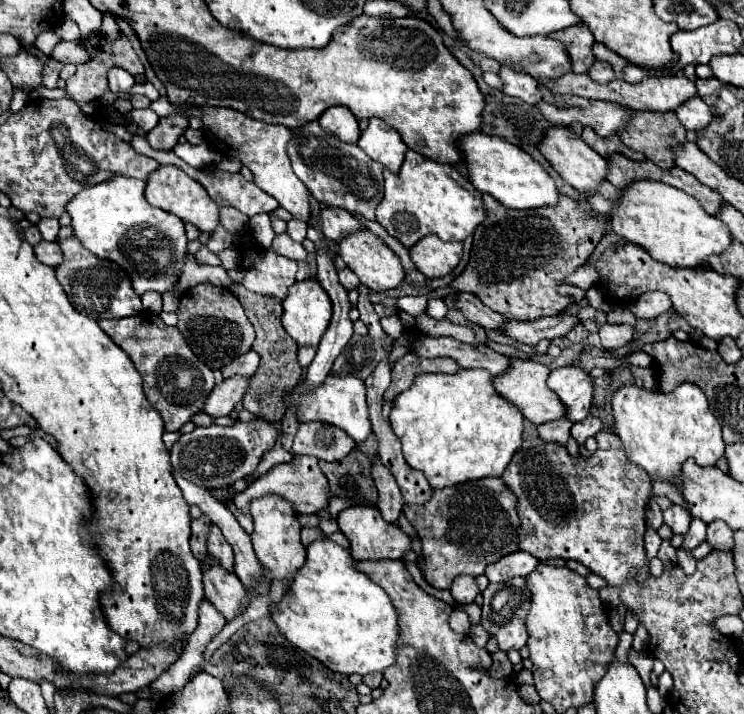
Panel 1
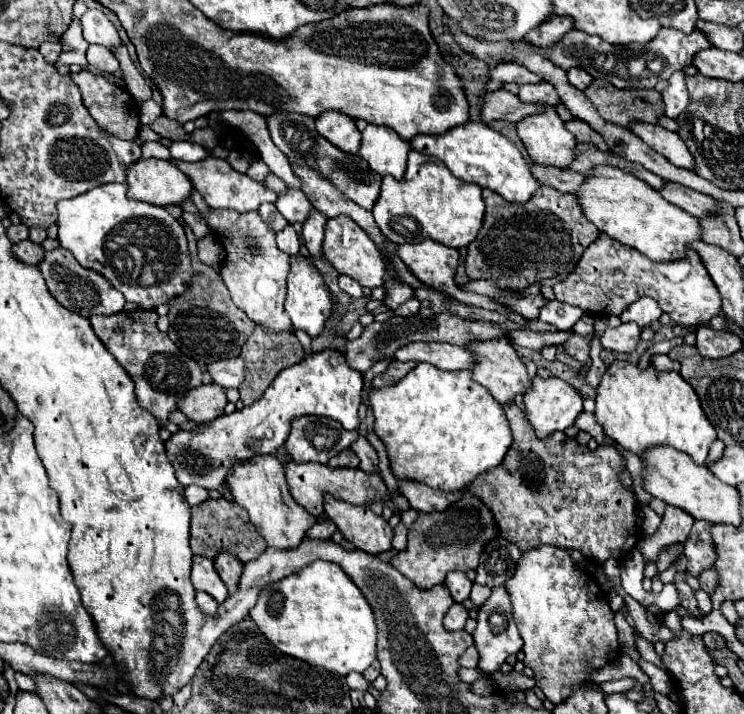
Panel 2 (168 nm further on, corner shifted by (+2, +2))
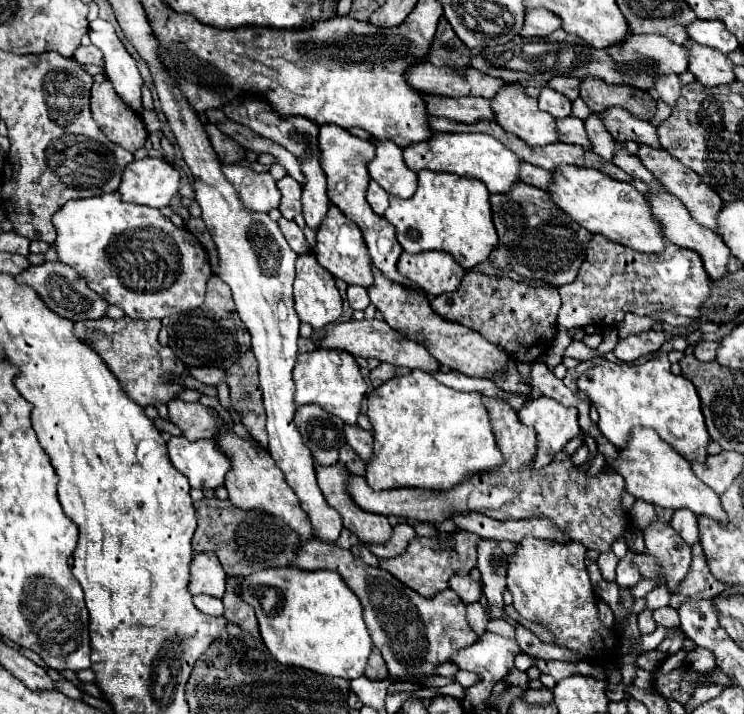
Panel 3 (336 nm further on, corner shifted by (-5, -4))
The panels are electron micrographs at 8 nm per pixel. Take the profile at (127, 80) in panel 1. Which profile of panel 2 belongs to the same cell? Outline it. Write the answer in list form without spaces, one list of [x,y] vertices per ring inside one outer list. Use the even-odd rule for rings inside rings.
[[[89,45],[87,61],[89,61],[89,65],[97,67],[101,73],[115,73],[115,71],[119,71],[119,61],[103,45]]]

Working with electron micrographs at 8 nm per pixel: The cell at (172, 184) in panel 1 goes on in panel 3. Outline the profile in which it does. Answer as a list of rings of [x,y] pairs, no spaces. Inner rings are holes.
[[[144,157],[126,165],[118,193],[126,203],[162,209],[178,193],[180,173],[162,159]]]

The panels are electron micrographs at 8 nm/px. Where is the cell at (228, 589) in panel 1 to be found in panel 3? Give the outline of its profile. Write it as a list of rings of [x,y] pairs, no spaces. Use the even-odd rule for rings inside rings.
[[[214,553],[192,555],[188,591],[193,596],[206,593],[212,597],[222,597],[226,593],[226,573],[222,565],[218,565],[218,557],[214,557]]]

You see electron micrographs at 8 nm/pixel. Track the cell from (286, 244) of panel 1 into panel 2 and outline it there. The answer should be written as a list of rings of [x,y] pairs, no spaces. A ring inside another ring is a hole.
[[[287,225],[283,231],[277,233],[277,247],[287,253],[287,255],[297,255],[299,253],[299,237],[291,225]]]

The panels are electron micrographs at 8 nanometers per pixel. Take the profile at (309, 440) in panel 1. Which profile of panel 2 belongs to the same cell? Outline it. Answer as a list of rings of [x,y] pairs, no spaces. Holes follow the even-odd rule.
[[[299,417],[291,423],[291,435],[285,449],[295,463],[327,463],[359,437],[357,431],[343,429],[329,417]]]

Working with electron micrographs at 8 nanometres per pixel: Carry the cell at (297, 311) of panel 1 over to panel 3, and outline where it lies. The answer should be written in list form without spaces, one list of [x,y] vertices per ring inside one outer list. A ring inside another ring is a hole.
[[[312,253],[298,255],[294,301],[300,321],[322,329],[334,323],[342,313],[342,297],[334,285],[334,277],[318,265]]]

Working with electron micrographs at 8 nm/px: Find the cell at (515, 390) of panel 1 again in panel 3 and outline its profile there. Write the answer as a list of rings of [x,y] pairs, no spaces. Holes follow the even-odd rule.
[[[372,267],[372,271],[374,271],[374,283],[368,287],[372,305],[378,311],[382,311],[384,321],[392,329],[396,329],[400,333],[410,333],[410,339],[424,345],[438,363],[448,365],[454,371],[462,371],[468,377],[488,377],[488,379],[492,377],[494,371],[506,369],[506,363],[510,361],[510,357],[502,349],[484,341],[480,337],[480,333],[438,317],[438,313],[434,313],[430,309],[428,299],[418,297],[418,293],[414,293],[414,289],[402,289],[402,285],[390,281],[388,277],[382,277],[382,273],[378,273],[378,269]]]

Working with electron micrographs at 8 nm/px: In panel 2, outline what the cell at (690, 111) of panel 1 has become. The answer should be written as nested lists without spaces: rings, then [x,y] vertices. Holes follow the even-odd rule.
[[[675,71],[669,77],[669,87],[663,91],[663,103],[665,103],[665,115],[671,119],[677,119],[679,113],[687,109],[689,95],[687,95],[683,71]]]

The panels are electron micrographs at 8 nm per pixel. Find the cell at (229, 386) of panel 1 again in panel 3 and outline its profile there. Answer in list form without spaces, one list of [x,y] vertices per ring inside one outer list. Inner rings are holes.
[[[178,399],[168,403],[168,419],[182,431],[188,441],[214,437],[218,425],[222,423],[222,419],[208,407],[200,403],[184,403]]]

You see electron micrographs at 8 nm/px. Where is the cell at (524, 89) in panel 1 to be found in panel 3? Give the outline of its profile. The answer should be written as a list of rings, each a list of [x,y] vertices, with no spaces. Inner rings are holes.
[[[544,87],[540,97],[538,97],[540,109],[550,113],[552,117],[568,117],[572,111],[572,101],[566,99],[562,93],[556,93],[554,89]]]

